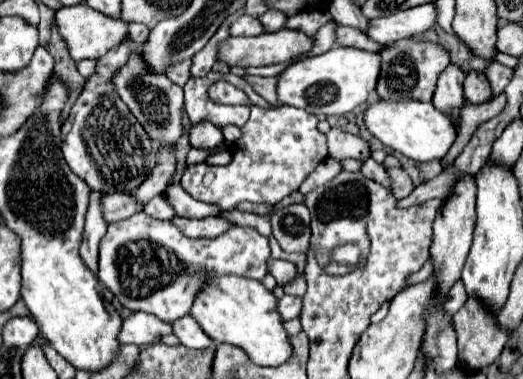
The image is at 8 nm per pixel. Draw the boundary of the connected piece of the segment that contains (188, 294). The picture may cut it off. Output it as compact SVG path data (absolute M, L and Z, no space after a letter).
M136 212L126 220L108 224L108 232L100 242L98 278L108 290L112 290L124 308L132 312L142 310L160 320L172 322L188 314L196 288L200 288L208 276L238 274L262 280L268 274L268 258L268 238L258 234L254 228L232 226L218 238L194 240L186 238L170 222L154 220L144 212Z

